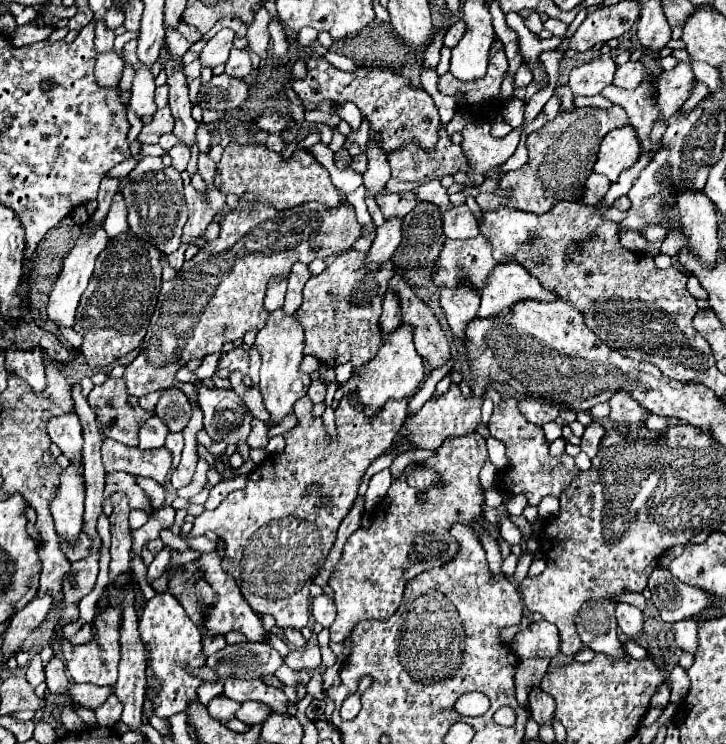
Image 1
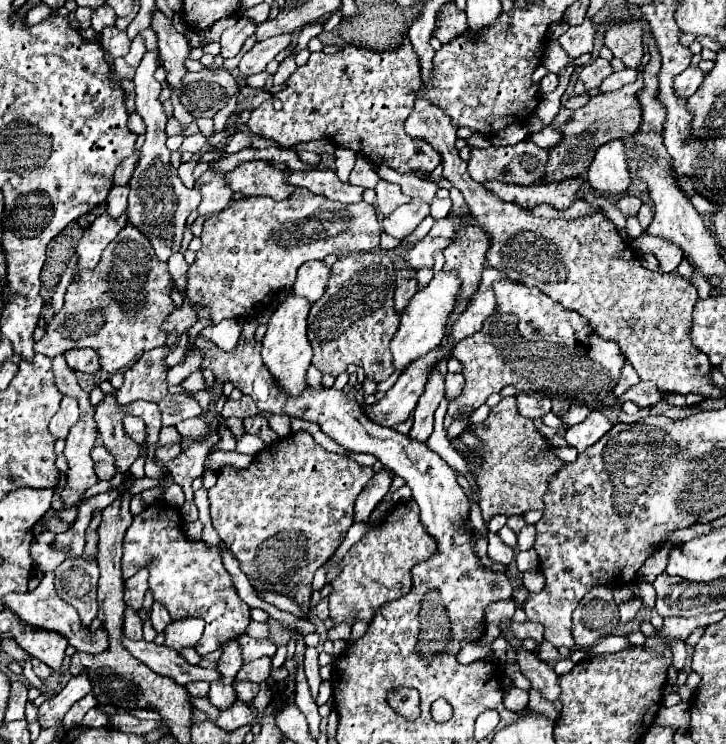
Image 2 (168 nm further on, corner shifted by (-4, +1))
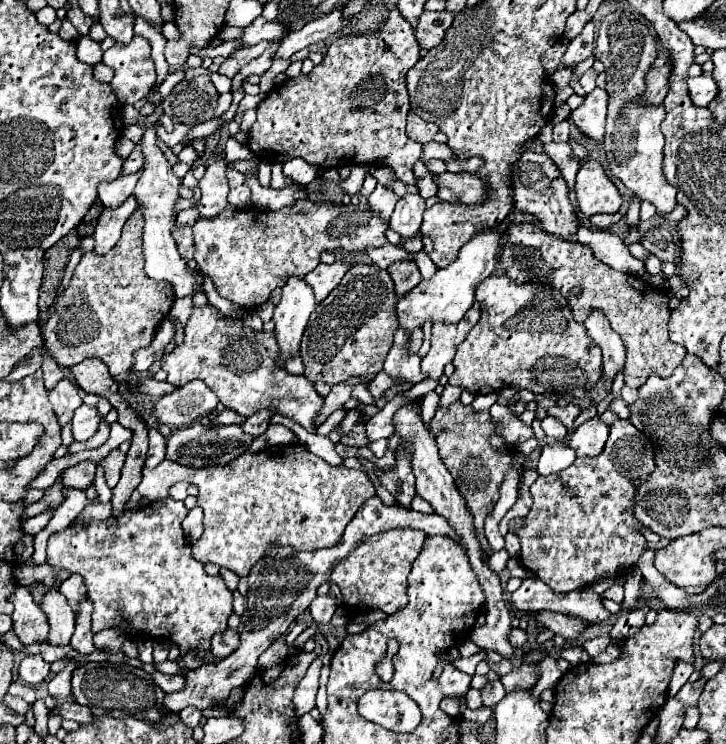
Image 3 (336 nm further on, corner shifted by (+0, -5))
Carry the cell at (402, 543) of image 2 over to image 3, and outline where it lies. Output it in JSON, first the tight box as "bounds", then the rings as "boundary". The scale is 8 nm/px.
{"bounds":[330,528,426,614],"boundary":[[[394,528],[374,538],[366,538],[358,550],[352,550],[346,560],[338,562],[330,574],[330,582],[336,584],[344,596],[344,602],[352,608],[368,608],[382,610],[386,614],[394,614],[402,606],[406,606],[408,596],[408,574],[410,566],[422,552],[426,534],[414,528]]]}

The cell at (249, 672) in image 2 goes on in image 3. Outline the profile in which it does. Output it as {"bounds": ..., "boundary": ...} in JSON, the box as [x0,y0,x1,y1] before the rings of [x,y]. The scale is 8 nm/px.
{"bounds":[178,706,202,728],"boundary":[[[188,706],[188,708],[184,708],[184,710],[182,710],[178,716],[182,718],[182,722],[184,722],[186,726],[190,726],[190,728],[196,728],[196,726],[200,724],[202,712],[200,712],[198,708],[192,708],[192,706]]]}

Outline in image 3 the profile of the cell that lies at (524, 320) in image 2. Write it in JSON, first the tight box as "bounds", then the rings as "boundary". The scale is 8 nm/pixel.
{"bounds":[448,274,602,398],"boundary":[[[494,274],[478,286],[476,300],[482,316],[458,346],[456,370],[448,384],[462,386],[474,396],[516,384],[536,396],[558,394],[562,398],[582,398],[588,388],[596,386],[602,374],[600,350],[586,336],[586,328],[572,318],[568,300],[558,290],[542,284],[516,284],[504,274]]]}

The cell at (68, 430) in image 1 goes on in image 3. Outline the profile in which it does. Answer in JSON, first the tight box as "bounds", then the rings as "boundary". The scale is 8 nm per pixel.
{"bounds":[48,378,82,426],"boundary":[[[62,378],[54,388],[48,390],[48,400],[54,406],[58,422],[62,426],[72,420],[74,410],[82,404],[82,398],[78,394],[78,386],[72,384],[68,378]]]}

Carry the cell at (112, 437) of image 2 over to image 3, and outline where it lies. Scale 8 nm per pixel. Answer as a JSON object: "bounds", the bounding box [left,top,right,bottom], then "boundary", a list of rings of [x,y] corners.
{"bounds":[102,450,124,488],"boundary":[[[114,450],[110,452],[104,460],[102,460],[102,466],[104,466],[104,474],[106,474],[106,482],[110,488],[114,488],[120,480],[120,470],[122,470],[122,464],[124,464],[124,454],[120,450]]]}

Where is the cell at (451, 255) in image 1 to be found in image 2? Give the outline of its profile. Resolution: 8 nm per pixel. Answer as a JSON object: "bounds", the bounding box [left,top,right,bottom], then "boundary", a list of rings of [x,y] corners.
{"bounds":[392,236,452,268],"boundary":[[[426,236],[420,242],[416,242],[410,252],[402,252],[400,246],[394,248],[392,252],[396,252],[396,256],[402,256],[412,268],[434,268],[434,254],[444,252],[444,248],[450,246],[450,242],[452,240],[448,240],[448,238]]]}

